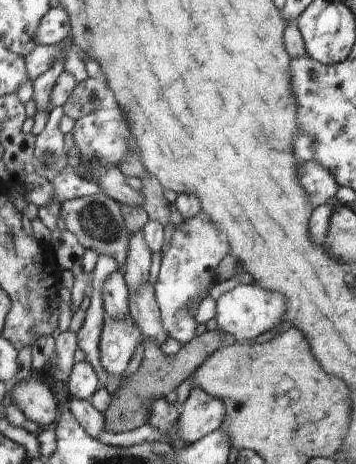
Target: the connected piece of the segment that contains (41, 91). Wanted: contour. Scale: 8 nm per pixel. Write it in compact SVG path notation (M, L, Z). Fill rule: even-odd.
M70 37L65 39L65 41L61 41L61 43L58 44L61 55L57 57L57 61L55 61L53 67L33 80L32 98L36 103L37 111L51 112L51 91L55 88L55 83L57 83L59 75L65 72L63 61L65 61L65 53L69 51L69 47L71 47L72 44Z

